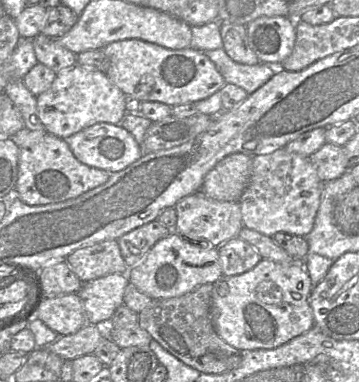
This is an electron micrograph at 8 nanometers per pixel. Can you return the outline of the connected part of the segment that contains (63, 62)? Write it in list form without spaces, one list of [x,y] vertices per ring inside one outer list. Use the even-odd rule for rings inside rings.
[[[39,34],[32,39],[37,61],[59,73],[75,66],[77,55],[59,45],[54,39]]]

